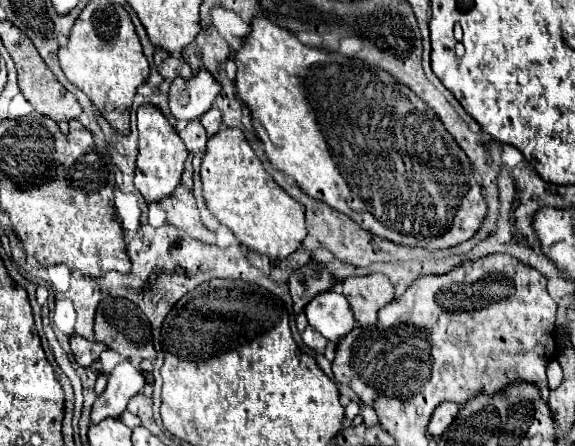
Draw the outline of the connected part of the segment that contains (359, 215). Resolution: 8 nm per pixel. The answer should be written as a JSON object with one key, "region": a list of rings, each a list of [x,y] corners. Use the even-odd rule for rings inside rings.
{"region":[[[256,18],[252,22],[252,34],[246,38],[244,46],[234,54],[234,62],[238,66],[238,72],[236,72],[238,96],[246,102],[246,106],[252,112],[254,128],[258,132],[258,138],[264,144],[264,150],[266,150],[270,162],[280,172],[292,176],[308,196],[318,198],[318,200],[330,204],[334,210],[350,216],[364,230],[368,230],[376,236],[382,236],[394,244],[402,244],[402,246],[410,246],[410,248],[446,250],[446,248],[452,248],[452,246],[458,246],[458,244],[470,240],[480,230],[480,226],[486,218],[488,206],[482,196],[482,186],[478,186],[478,180],[476,180],[478,172],[476,172],[474,164],[470,162],[466,152],[458,146],[458,142],[450,136],[450,132],[446,132],[438,114],[430,106],[426,106],[406,84],[396,80],[390,72],[386,72],[380,66],[374,66],[370,62],[364,62],[358,56],[348,58],[348,56],[342,56],[340,52],[326,52],[326,50],[304,46],[294,34],[290,34],[288,30],[280,28],[278,24],[274,24],[266,18]]]}

